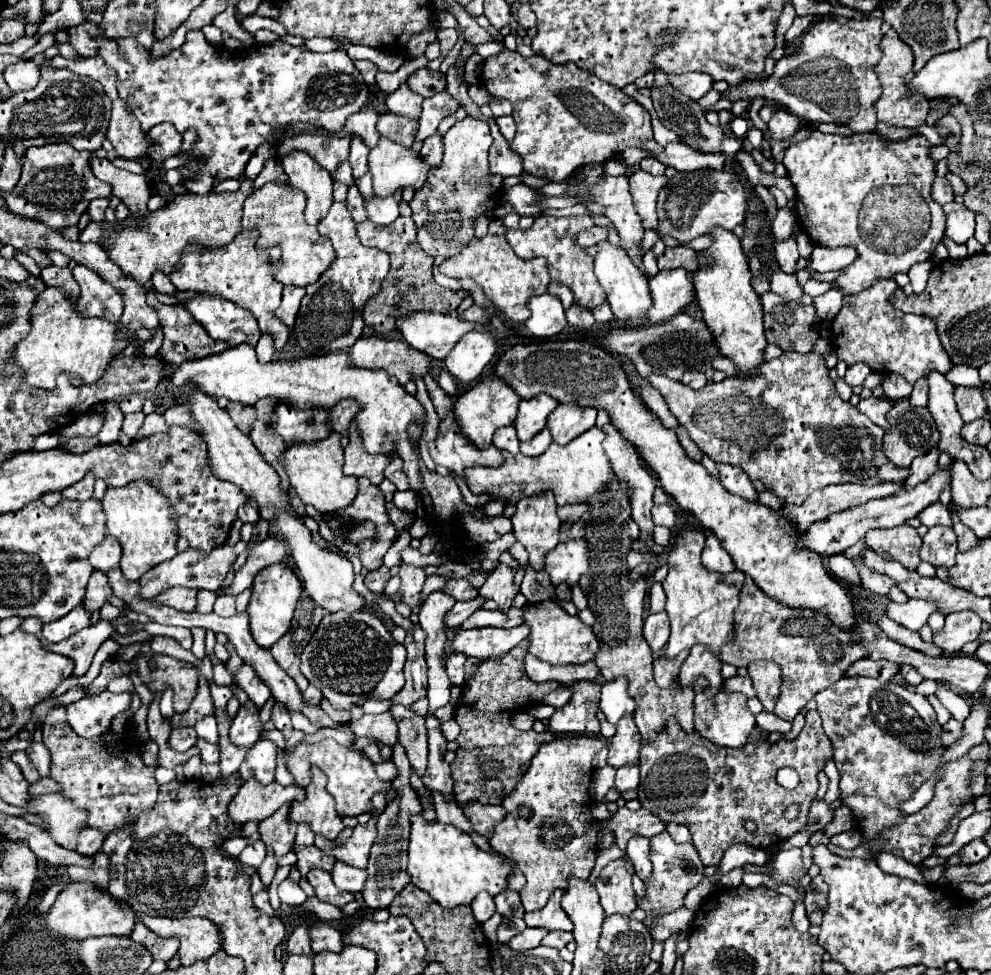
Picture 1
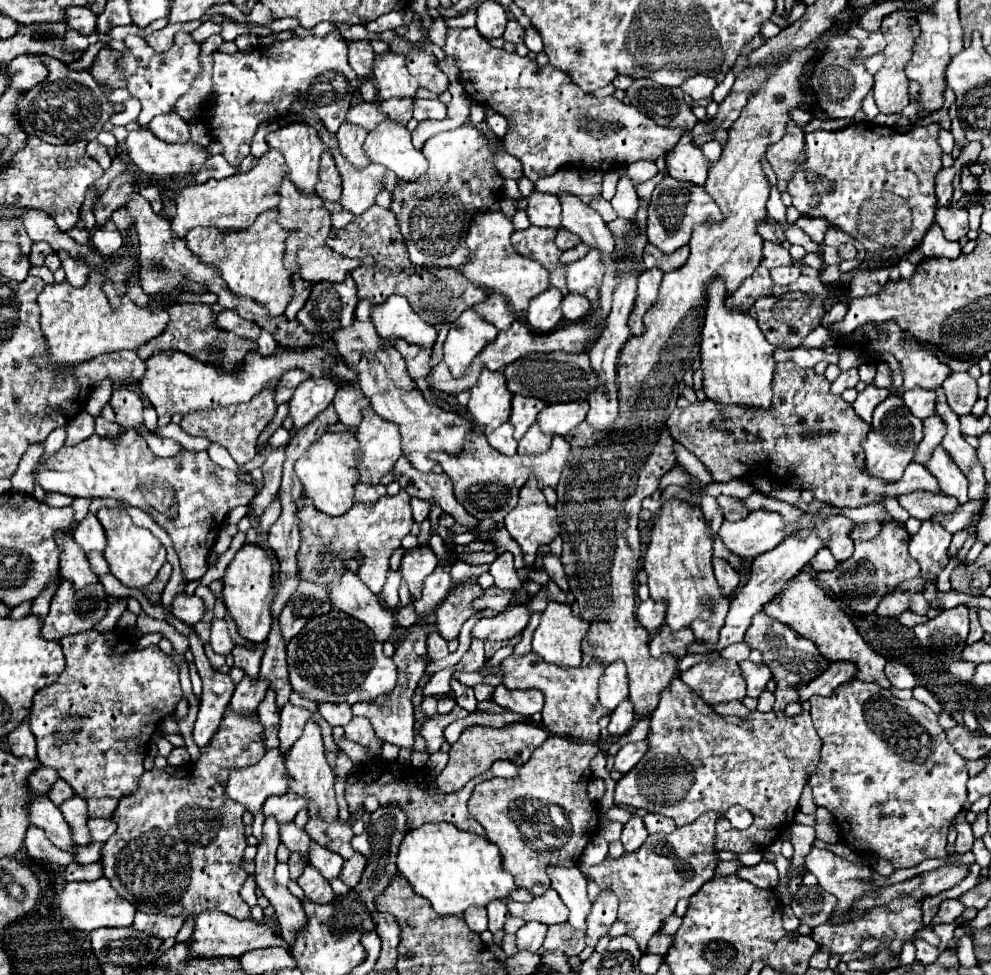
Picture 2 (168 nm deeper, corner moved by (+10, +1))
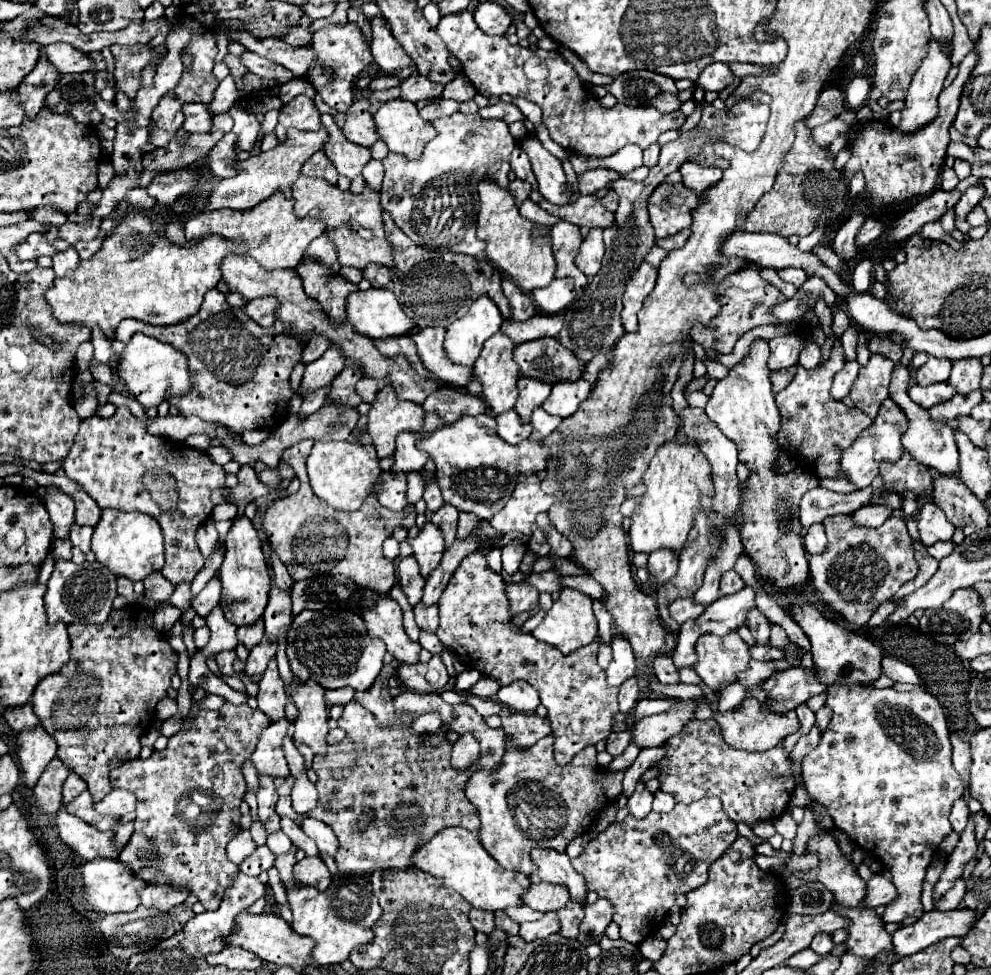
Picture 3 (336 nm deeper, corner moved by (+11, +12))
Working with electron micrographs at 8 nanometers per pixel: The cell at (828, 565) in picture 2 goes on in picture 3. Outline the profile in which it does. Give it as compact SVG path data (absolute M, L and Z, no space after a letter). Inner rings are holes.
M816 523L812 527L808 527L808 533L804 537L804 545L808 553L820 553L826 547L826 533L824 533L824 525Z

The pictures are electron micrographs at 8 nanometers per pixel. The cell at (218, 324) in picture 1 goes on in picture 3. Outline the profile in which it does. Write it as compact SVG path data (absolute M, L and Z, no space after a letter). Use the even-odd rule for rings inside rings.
M260 297L260 299L252 299L246 307L242 307L242 311L256 321L262 327L272 327L276 321L276 307L278 307L278 299L276 297Z

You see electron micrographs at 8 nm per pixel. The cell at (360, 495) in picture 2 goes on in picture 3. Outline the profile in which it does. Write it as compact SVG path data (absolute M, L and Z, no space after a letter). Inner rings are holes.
M390 471L384 473L384 483L382 491L378 493L378 501L380 505L384 505L390 511L402 511L408 501L406 501L406 477L400 475L392 475Z

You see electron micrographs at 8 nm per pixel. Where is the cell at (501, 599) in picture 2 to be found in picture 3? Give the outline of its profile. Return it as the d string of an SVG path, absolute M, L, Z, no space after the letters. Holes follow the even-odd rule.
M546 571L546 573L534 573L534 575L528 575L524 581L534 585L540 593L542 591L548 591L548 593L554 593L554 591L560 591L560 573L558 571Z

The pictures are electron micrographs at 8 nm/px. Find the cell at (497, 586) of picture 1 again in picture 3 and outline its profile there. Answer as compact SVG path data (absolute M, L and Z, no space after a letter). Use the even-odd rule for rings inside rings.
M508 543L508 545L504 545L504 547L502 547L504 571L510 573L510 575L516 573L518 567L520 567L520 561L522 561L522 557L524 557L524 553L526 553L524 543L522 543L522 545L518 545L518 543Z

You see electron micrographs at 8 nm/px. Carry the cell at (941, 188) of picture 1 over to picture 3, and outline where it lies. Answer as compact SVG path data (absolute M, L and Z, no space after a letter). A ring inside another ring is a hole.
M944 169L944 171L942 171L942 175L940 175L940 187L942 187L944 191L952 191L952 189L956 187L956 183L958 183L958 177L956 177L954 169Z

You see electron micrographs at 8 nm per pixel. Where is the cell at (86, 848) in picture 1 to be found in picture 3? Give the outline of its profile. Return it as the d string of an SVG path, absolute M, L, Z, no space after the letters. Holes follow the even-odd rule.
M112 789L102 801L98 801L96 811L102 815L126 815L130 811L134 811L136 807L136 797L126 791L126 789Z

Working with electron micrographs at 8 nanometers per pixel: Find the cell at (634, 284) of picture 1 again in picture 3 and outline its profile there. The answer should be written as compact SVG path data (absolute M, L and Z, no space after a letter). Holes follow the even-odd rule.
M522 137L518 141L518 145L530 157L530 163L534 167L534 173L538 179L538 189L540 189L542 197L550 203L566 205L570 199L568 199L568 195L564 195L566 173L562 169L562 163L552 153L548 153L536 137Z

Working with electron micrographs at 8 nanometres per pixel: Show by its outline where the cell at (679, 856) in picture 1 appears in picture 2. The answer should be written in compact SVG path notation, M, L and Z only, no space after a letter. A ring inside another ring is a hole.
M703 814L693 826L677 828L671 834L655 834L645 840L641 850L625 854L617 860L607 858L605 862L591 866L587 876L599 884L599 888L609 888L621 900L619 920L627 924L627 934L633 936L645 952L647 942L659 932L663 920L673 914L679 898L693 896L705 882L713 878L717 866L717 852L713 850L713 822L717 814Z

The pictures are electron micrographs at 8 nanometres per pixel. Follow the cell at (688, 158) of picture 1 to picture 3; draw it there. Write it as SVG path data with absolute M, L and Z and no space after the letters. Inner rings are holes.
M686 161L686 163L680 167L680 173L682 173L684 185L686 185L688 189L692 189L700 199L702 199L702 195L704 195L712 185L716 185L716 183L722 179L722 171L720 171L720 169L702 167L702 165L690 163L690 161Z

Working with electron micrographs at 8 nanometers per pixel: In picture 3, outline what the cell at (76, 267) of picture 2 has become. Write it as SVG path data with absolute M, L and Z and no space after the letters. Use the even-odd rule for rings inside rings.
M92 217L88 223L74 223L74 221L66 221L60 227L60 237L66 239L70 245L74 245L76 241L88 241L94 239L100 231L100 221L98 217Z

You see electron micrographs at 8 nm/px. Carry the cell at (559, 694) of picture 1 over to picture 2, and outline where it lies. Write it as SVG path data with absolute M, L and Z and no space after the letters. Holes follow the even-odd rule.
M505 686L495 688L493 700L499 706L503 706L511 712L523 714L523 716L533 716L535 712L541 712L543 702L545 702L545 698L539 690L509 690Z

